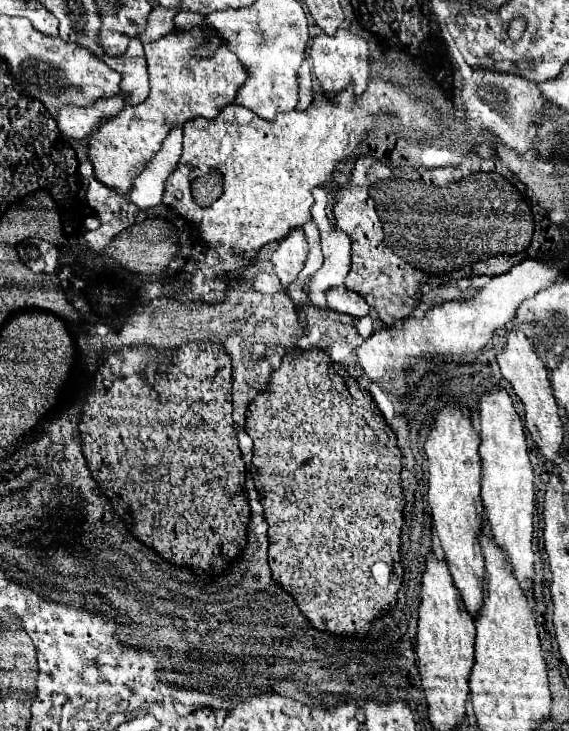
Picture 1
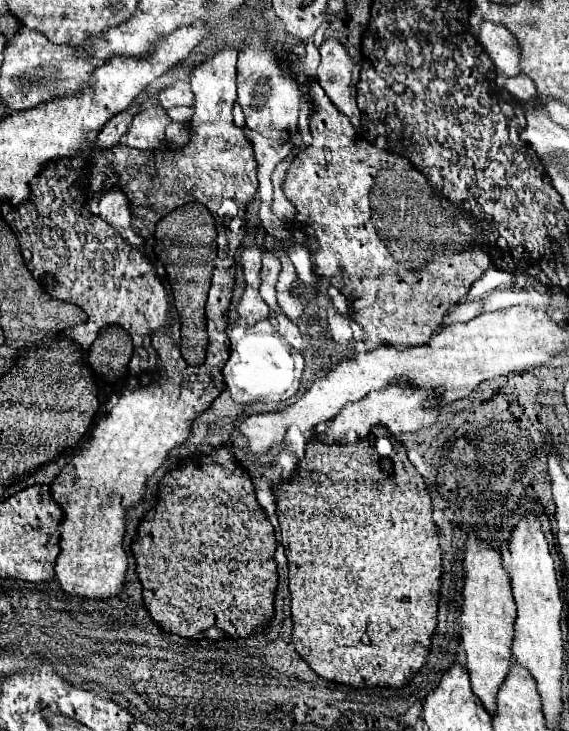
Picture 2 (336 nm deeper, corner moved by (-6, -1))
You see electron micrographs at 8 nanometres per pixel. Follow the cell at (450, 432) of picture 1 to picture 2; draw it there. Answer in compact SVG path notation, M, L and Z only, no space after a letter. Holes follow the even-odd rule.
M469 537L463 567L465 567L465 587L463 587L463 611L461 611L461 645L467 653L467 673L471 679L473 693L479 697L487 713L495 715L495 697L511 667L511 643L515 637L513 631L515 601L511 595L511 585L507 579L507 571L503 567L503 559L495 549L489 549L487 543L481 543L477 537Z

